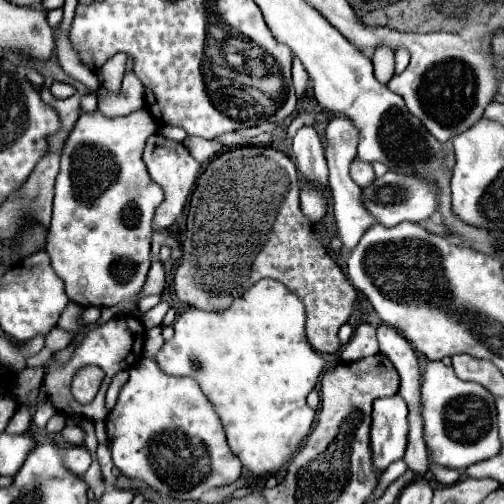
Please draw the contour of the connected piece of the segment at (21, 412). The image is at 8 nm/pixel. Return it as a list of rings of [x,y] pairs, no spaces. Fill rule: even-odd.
[[[22,406],[15,413],[15,416],[10,420],[8,426],[6,427],[6,432],[9,434],[20,434],[28,430],[31,424],[31,414],[27,406]]]

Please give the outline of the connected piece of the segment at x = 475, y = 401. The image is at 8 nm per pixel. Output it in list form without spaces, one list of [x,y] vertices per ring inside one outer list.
[[[428,362],[422,372],[422,420],[424,440],[438,466],[464,470],[476,462],[488,460],[500,452],[496,432],[494,396],[476,382],[464,382],[454,374],[452,366]]]

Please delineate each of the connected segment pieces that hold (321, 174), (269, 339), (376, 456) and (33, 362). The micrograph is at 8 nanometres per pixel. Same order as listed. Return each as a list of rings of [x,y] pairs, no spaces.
[[[312,126],[300,128],[292,148],[294,148],[296,168],[302,172],[302,176],[308,182],[328,190],[328,166],[326,166],[324,148],[316,130]]]
[[[264,278],[240,294],[226,310],[206,312],[188,308],[172,324],[174,336],[166,340],[154,356],[154,362],[162,372],[170,376],[190,376],[198,382],[200,390],[220,416],[230,450],[254,476],[276,472],[298,452],[304,438],[310,434],[316,416],[316,412],[306,404],[306,396],[314,390],[322,372],[342,362],[338,354],[326,358],[310,348],[304,332],[304,320],[306,312],[300,298],[288,292],[288,288],[284,288],[278,280]]]
[[[398,394],[390,398],[378,398],[374,402],[370,448],[372,448],[372,466],[378,472],[384,472],[392,462],[404,456],[408,438],[406,416],[408,416],[406,402]]]
[[[44,347],[36,356],[27,359],[27,367],[34,368],[46,365],[52,356],[52,352]]]

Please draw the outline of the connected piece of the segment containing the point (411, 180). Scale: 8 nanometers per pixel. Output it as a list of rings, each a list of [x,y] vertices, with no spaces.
[[[386,172],[382,178],[376,178],[370,186],[362,188],[362,204],[376,218],[378,224],[390,228],[400,222],[422,222],[436,212],[436,186],[430,180],[420,180],[418,176],[396,176],[396,172]]]

